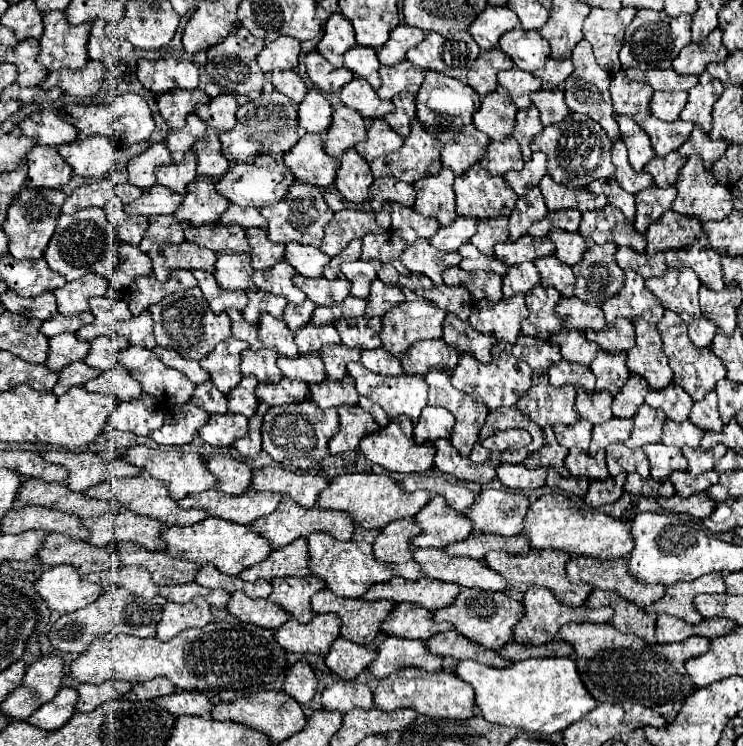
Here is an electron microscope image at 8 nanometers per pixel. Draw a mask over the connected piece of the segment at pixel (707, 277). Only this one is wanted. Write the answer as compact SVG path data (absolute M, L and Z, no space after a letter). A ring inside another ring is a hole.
M699 233L699 237L685 249L671 249L665 253L669 267L691 267L701 283L707 287L721 291L725 287L723 283L723 267L721 267L721 255L717 249L709 247L707 233Z

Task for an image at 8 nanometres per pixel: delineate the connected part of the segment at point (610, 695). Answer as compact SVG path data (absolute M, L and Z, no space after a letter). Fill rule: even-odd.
M567 623L561 627L559 637L567 639L567 643L575 647L579 675L587 691L601 703L619 703L627 699L635 701L641 695L643 699L639 699L639 703L645 707L681 703L695 691L695 685L685 669L685 661L709 651L709 639L699 635L679 643L649 645L637 635L617 631L611 623ZM669 695L675 695L675 699L667 699Z

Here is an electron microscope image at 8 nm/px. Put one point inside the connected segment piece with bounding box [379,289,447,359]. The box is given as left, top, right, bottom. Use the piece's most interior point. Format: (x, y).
(416, 318)

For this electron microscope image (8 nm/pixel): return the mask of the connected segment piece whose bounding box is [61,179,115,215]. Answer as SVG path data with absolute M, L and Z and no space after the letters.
M99 179L99 181L93 181L89 185L83 185L79 189L75 189L63 203L61 211L63 213L75 213L83 207L105 207L105 203L111 199L113 195L113 185L111 185L111 179Z

